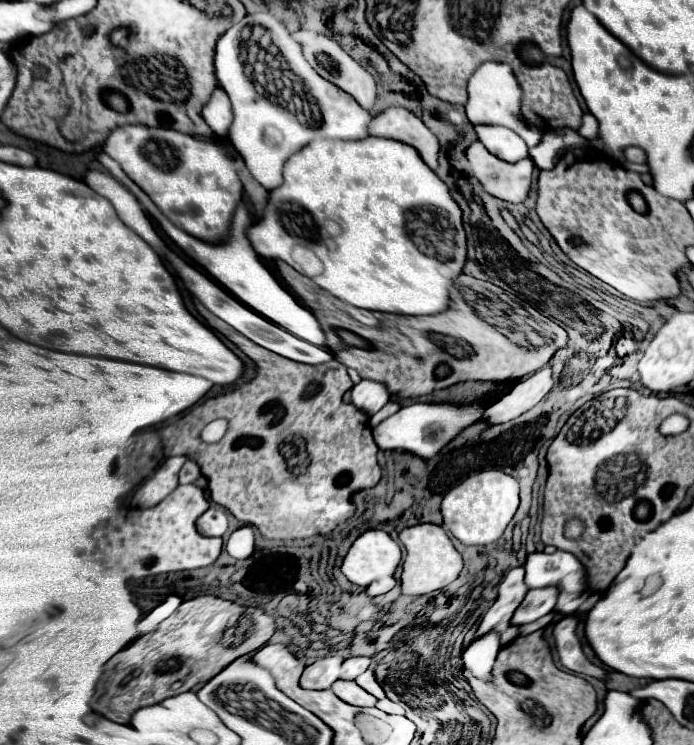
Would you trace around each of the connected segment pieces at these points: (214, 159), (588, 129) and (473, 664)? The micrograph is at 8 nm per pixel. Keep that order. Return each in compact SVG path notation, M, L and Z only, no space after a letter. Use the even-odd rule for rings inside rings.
M139 124L113 130L105 142L103 152L115 158L123 170L129 172L129 178L133 178L153 198L153 202L171 222L177 222L177 226L189 230L189 234L197 234L197 238L221 238L221 230L229 226L229 218L243 198L243 184L235 170L235 160L225 152L223 142L225 138L199 140L171 128L151 128Z
M585 114L583 116L583 124L579 126L579 136L587 138L587 140L593 140L597 136L597 120L593 114Z
M487 634L485 638L479 638L469 644L469 648L463 652L463 666L465 670L473 672L477 678L489 680L489 672L495 664L497 652L501 650L499 634Z

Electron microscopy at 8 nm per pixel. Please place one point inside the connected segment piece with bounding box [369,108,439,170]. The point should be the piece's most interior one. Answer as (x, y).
(399, 124)

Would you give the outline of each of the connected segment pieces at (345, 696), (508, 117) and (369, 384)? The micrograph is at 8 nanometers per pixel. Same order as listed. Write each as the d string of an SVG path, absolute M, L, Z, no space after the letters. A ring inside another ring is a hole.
M337 680L331 690L345 702L353 704L353 706L375 706L377 698L373 694L369 694L367 690L363 690L357 682L353 680Z
M483 62L471 74L471 78L467 82L467 96L469 96L469 100L465 104L465 114L467 114L467 118L473 126L477 126L477 124L497 124L497 126L511 128L513 132L517 132L527 142L529 148L533 148L541 142L543 132L535 132L535 128L531 128L521 114L523 90L517 82L517 76L513 74L513 70L507 64L503 64L503 62Z
M361 380L359 384L355 384L351 388L351 398L359 410L363 410L371 416L371 414L379 412L391 400L391 394L389 394L387 386L381 382Z

